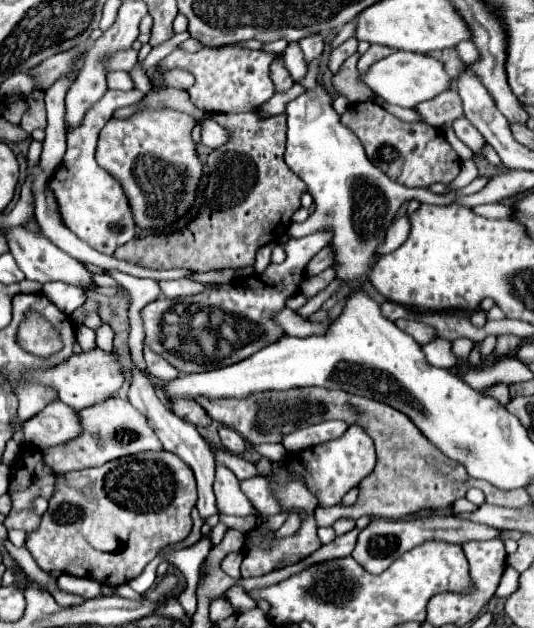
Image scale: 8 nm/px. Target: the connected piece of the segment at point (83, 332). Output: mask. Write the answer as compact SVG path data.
M78 326L76 340L78 340L78 344L82 346L84 352L86 350L92 350L92 348L97 346L95 332L92 328L88 328L88 326Z

